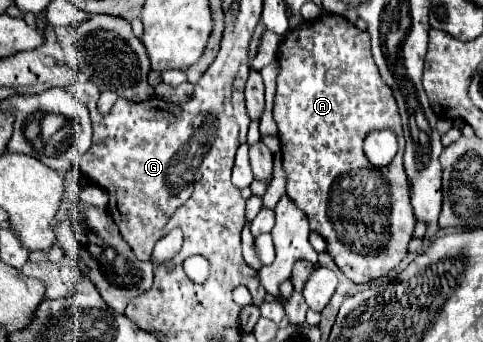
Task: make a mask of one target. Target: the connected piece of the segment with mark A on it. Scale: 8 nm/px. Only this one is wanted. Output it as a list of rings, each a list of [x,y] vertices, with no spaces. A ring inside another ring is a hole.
[[[323,16],[315,22],[305,22],[303,28],[287,34],[277,50],[277,58],[281,70],[273,116],[279,126],[287,196],[305,212],[311,230],[327,240],[327,254],[351,282],[363,286],[387,278],[387,274],[409,254],[407,246],[413,240],[417,220],[415,212],[411,212],[407,174],[403,172],[405,140],[397,102],[373,62],[369,34],[349,24],[343,16]],[[375,130],[391,130],[399,140],[399,150],[387,166],[373,166],[363,152],[365,138]]]

